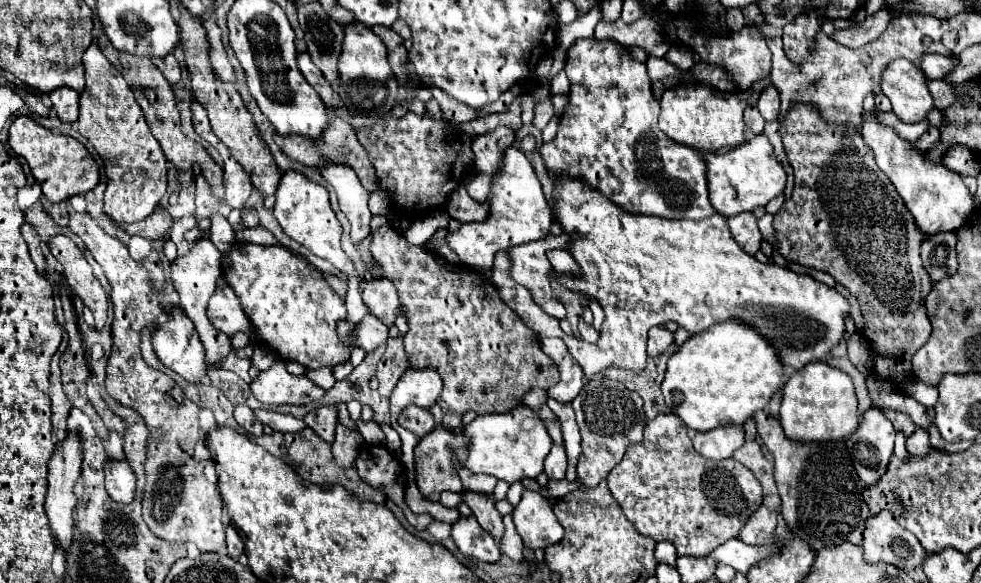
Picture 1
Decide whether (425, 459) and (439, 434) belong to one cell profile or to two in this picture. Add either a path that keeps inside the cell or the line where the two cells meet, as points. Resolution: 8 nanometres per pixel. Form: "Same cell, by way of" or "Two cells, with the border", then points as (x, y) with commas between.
Same cell, by way of (439, 455)

